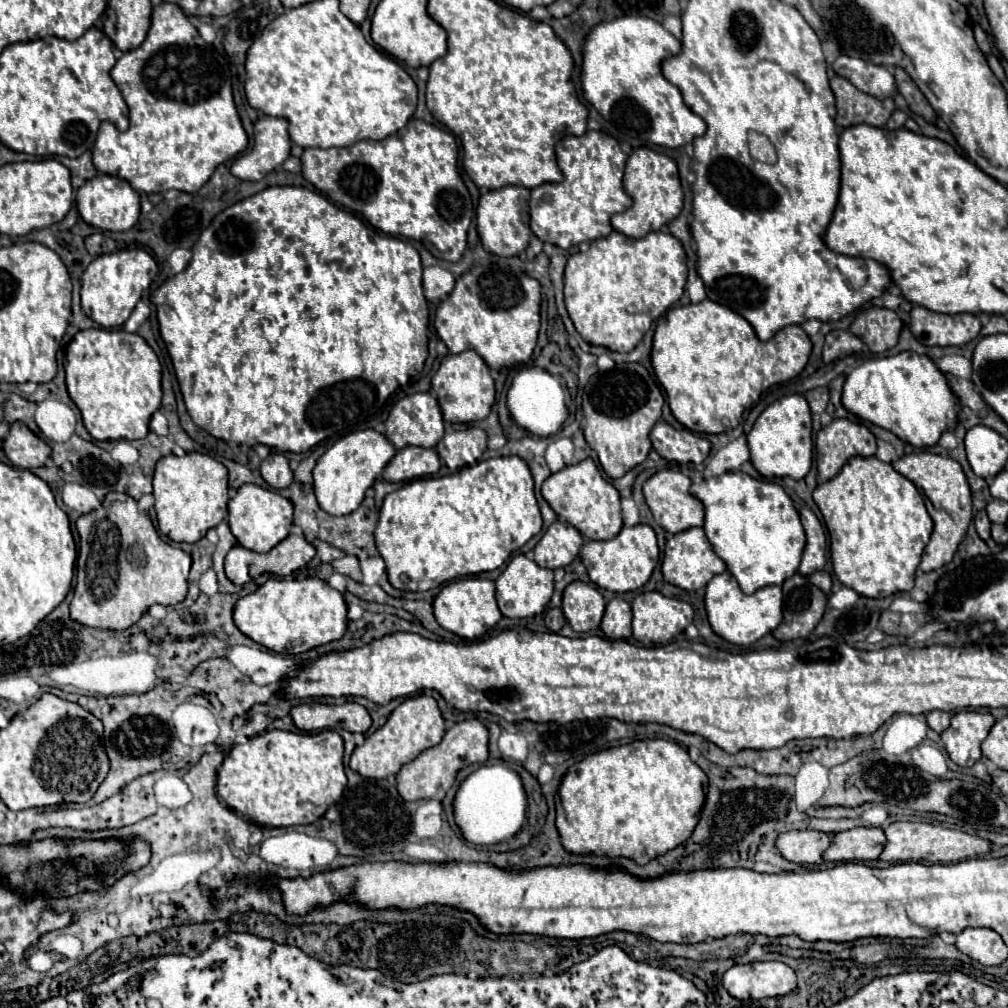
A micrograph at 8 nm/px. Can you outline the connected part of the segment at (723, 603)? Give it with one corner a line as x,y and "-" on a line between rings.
727,571
715,575
705,589
705,611
709,617
711,629
719,637
735,645
753,645
757,639
771,633
783,619
781,607
783,607
783,595
779,585
767,585
755,591
753,595
745,595
739,589
735,577

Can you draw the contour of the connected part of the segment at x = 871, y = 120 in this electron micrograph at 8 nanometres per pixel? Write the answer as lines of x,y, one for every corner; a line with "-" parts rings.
833,77
831,89
835,93
837,117
835,123
839,129
849,125
867,123
873,127
885,127
891,113
895,111
893,99
877,99
859,89
855,89
847,79

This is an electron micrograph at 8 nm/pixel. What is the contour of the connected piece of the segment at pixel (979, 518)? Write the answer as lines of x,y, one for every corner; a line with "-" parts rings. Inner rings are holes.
977,511
973,523
975,523
977,535
979,535
981,539
989,539
989,537
991,537
991,533
989,533
989,529
991,529
991,521
989,521
989,517
987,517
985,511

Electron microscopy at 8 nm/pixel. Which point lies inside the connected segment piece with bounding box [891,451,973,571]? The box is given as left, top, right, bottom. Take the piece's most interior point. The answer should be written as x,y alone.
941,479

